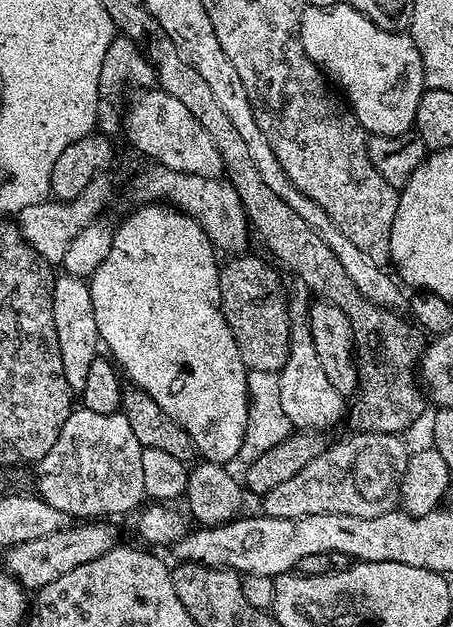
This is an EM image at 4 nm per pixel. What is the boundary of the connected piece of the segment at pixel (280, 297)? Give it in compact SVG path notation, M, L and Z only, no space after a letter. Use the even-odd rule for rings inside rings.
M247 255L232 256L235 258L228 265L224 264L220 268L219 286L221 287L223 314L233 331L235 342L239 344L241 359L247 364L248 370L278 373L289 359L289 347L291 346L289 293L288 290L283 290L283 281L279 278L278 271L274 269L276 266L266 256L263 256L264 258L243 256Z

